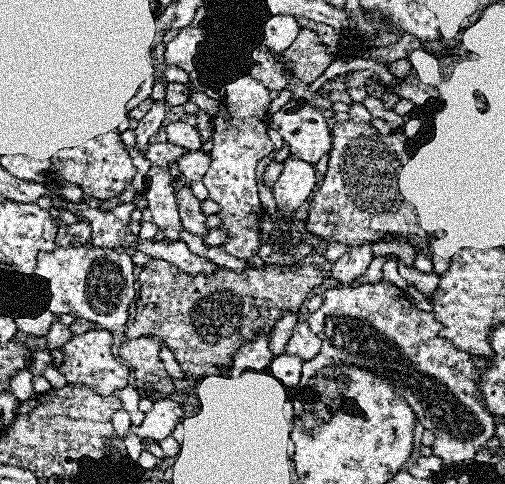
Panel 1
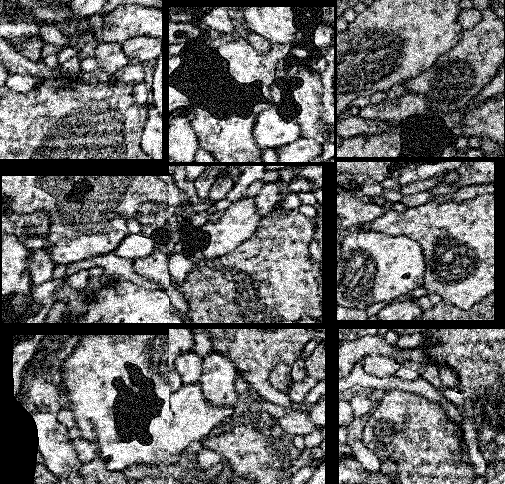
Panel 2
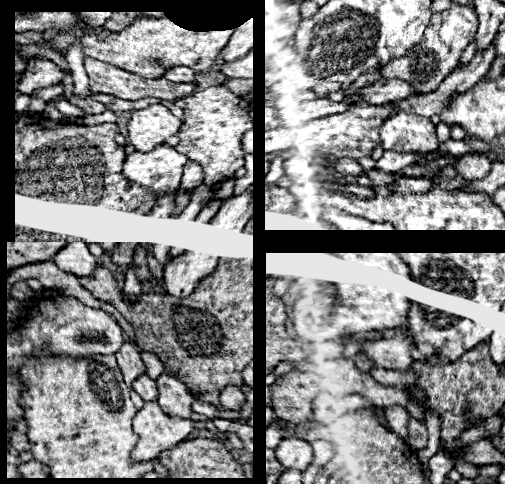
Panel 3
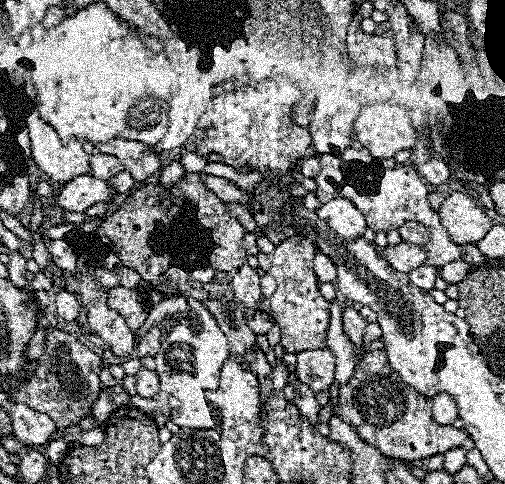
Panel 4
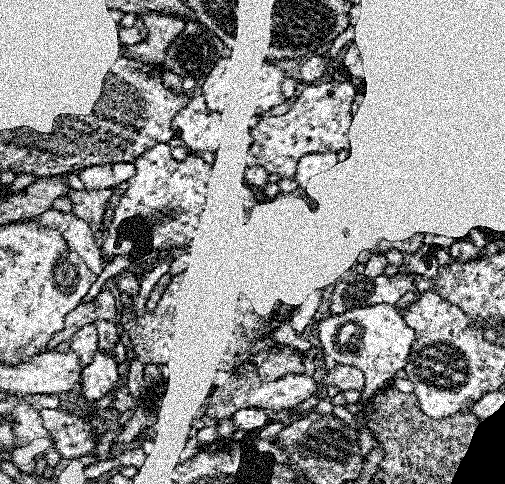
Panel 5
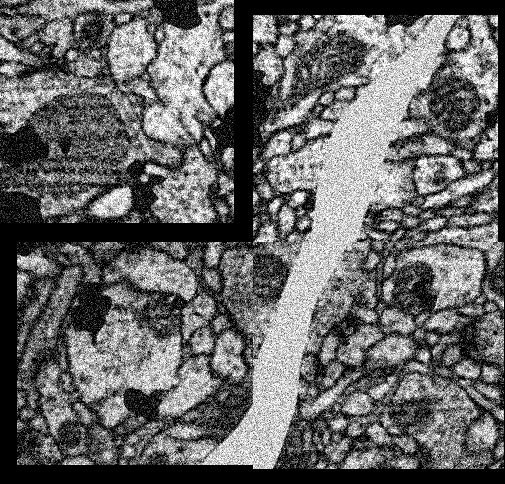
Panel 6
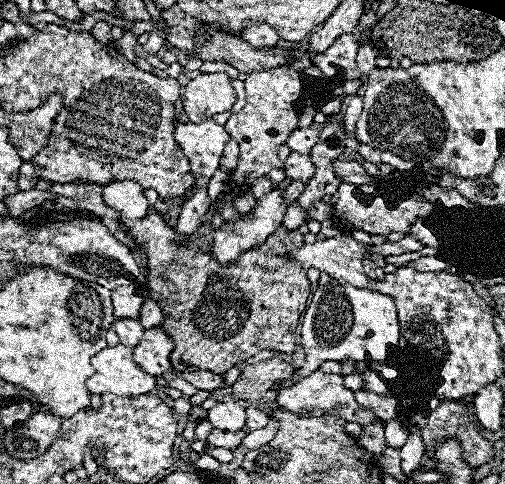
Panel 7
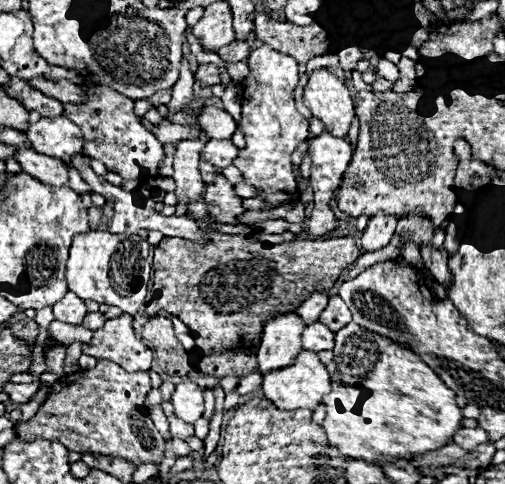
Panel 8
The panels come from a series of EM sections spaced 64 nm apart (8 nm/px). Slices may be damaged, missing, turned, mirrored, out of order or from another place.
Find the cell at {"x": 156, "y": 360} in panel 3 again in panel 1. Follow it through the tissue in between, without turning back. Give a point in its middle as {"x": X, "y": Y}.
{"x": 282, "y": 330}

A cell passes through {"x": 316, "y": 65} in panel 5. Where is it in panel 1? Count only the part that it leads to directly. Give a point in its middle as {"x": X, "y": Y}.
{"x": 278, "y": 31}

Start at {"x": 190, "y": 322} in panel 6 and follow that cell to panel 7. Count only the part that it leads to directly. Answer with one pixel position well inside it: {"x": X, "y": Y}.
{"x": 126, "y": 301}

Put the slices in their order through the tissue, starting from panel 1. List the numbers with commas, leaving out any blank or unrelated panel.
1, 8, 7, 3, 2, 6, 4, 5

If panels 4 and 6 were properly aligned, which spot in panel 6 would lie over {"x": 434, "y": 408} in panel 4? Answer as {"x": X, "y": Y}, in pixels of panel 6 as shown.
{"x": 451, "y": 47}

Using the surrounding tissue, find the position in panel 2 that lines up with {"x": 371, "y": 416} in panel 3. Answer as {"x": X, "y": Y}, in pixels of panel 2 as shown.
{"x": 416, "y": 386}

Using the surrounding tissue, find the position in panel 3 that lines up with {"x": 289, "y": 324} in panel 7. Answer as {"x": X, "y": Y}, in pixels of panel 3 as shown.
{"x": 277, "y": 334}

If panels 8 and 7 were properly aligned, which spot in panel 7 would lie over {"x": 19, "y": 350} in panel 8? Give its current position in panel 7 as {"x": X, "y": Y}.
{"x": 435, "y": 444}

